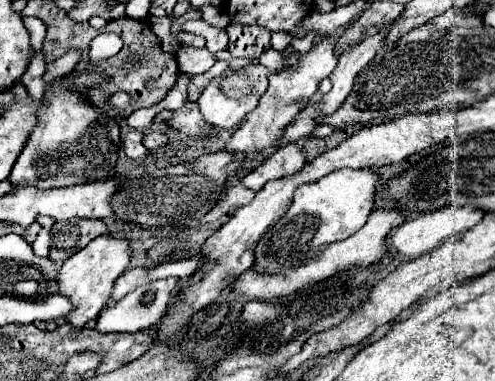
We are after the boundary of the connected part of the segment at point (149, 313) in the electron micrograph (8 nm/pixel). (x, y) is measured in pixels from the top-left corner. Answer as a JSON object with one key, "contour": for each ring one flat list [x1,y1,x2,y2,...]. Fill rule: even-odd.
{"contour":[[156,280,148,286,136,288,122,300,118,300,114,306,104,308,96,318,96,330,100,334,110,332,142,332,146,328,152,328,168,308,168,302,172,300,172,290,176,288,178,280],[144,294,154,294,154,300,148,304,142,302]]}

